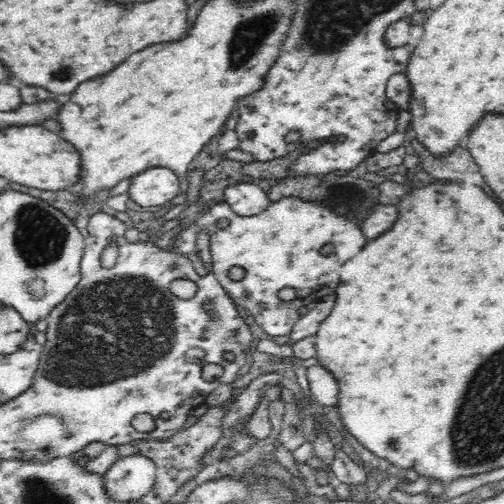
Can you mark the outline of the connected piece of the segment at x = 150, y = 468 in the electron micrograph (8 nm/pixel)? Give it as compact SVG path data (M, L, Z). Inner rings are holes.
M144 454L122 457L106 472L109 491L120 501L138 501L148 494L156 482L158 465Z

